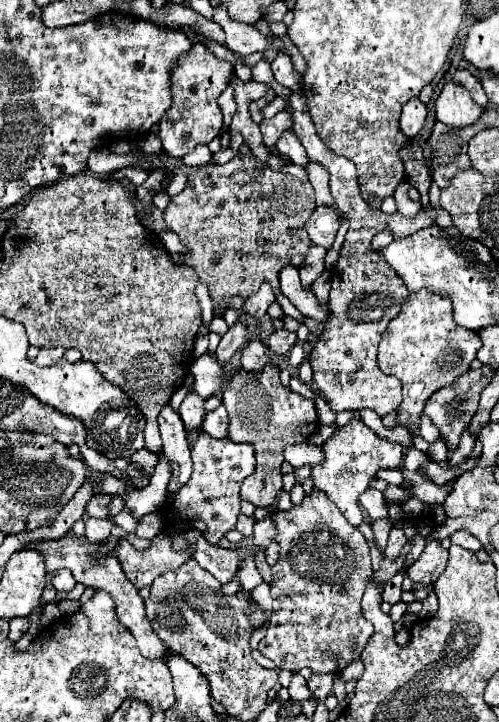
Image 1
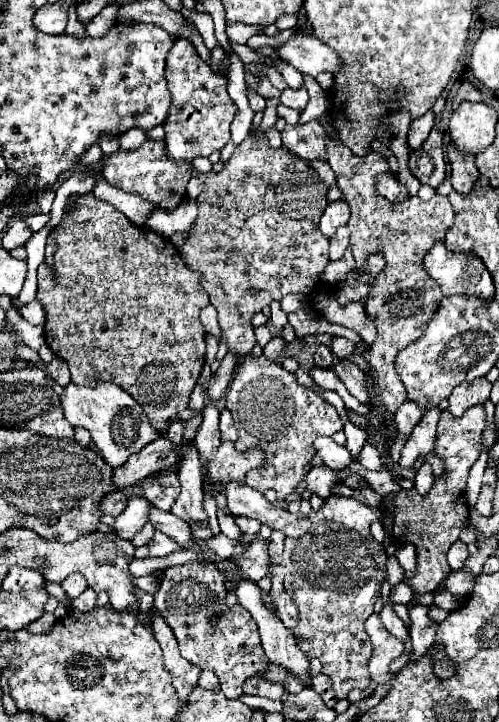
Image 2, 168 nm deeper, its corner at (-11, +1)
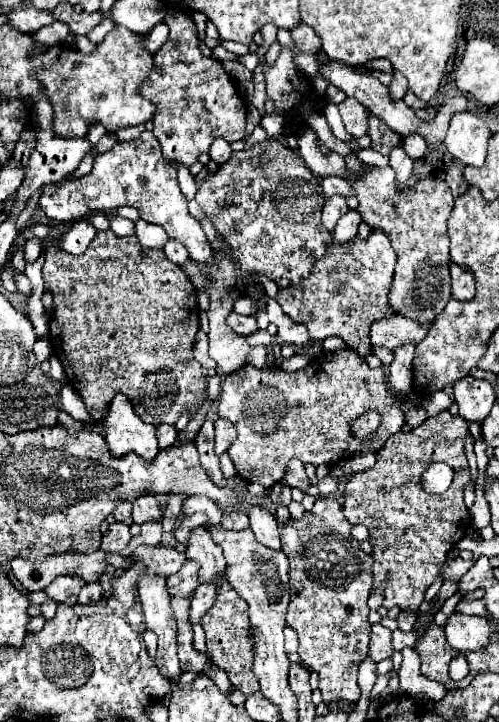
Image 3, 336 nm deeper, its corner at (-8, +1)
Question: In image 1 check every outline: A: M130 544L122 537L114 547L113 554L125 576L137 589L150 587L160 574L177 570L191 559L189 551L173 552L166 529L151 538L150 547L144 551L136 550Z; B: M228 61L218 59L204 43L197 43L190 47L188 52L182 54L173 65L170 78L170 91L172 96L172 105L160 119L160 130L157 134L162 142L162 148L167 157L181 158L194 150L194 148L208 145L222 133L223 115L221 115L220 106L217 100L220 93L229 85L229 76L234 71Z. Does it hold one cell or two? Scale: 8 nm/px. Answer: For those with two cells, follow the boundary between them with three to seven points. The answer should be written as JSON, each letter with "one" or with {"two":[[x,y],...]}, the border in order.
{"A":"one","B":"one"}

